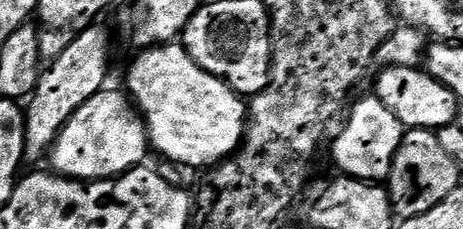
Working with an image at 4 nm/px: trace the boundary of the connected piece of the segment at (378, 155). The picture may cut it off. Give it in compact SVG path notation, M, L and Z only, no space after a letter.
M368 96L352 108L343 131L335 138L331 154L346 177L379 184L391 176L391 165L404 133L405 128L397 120L397 116L393 116L393 112L389 112L389 108L385 108L379 98Z

